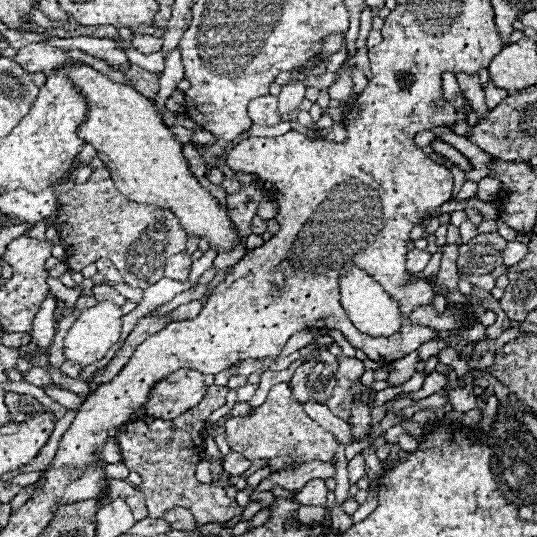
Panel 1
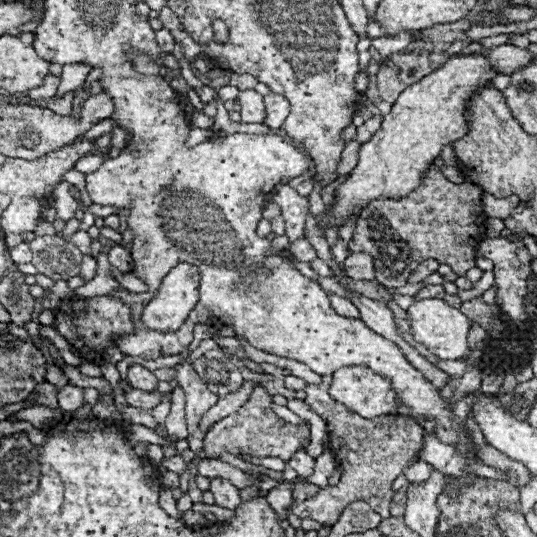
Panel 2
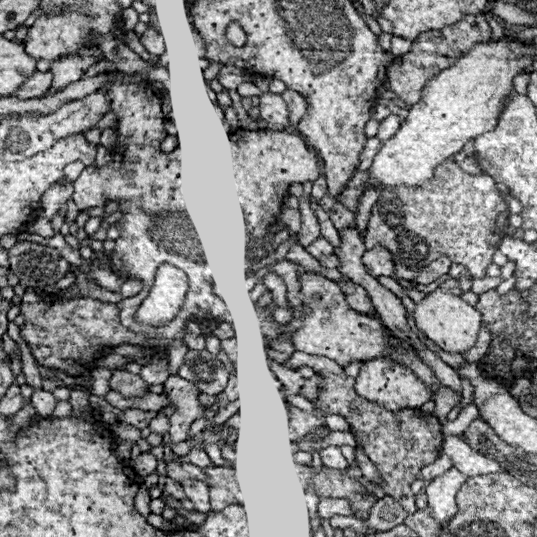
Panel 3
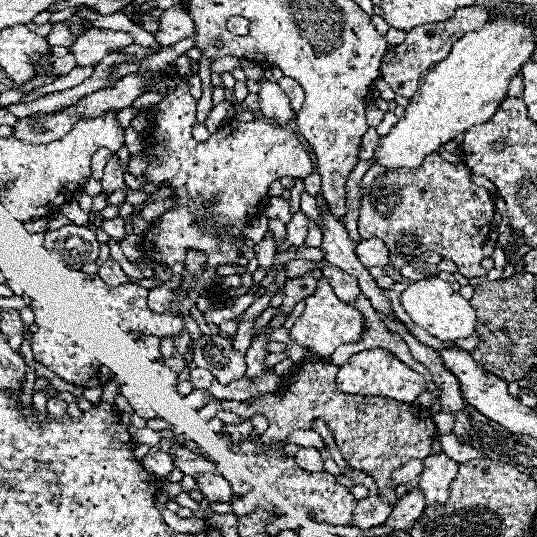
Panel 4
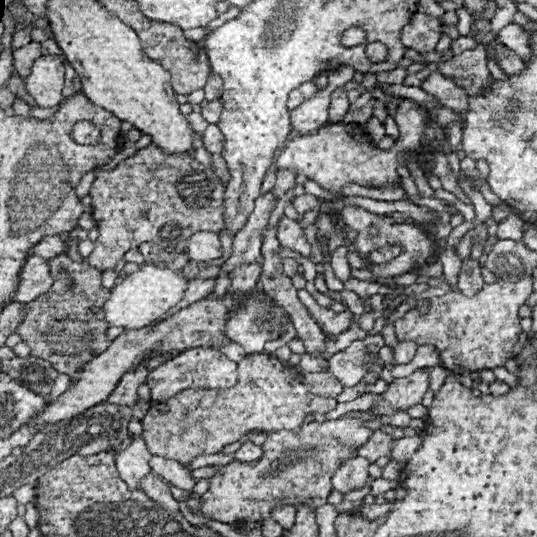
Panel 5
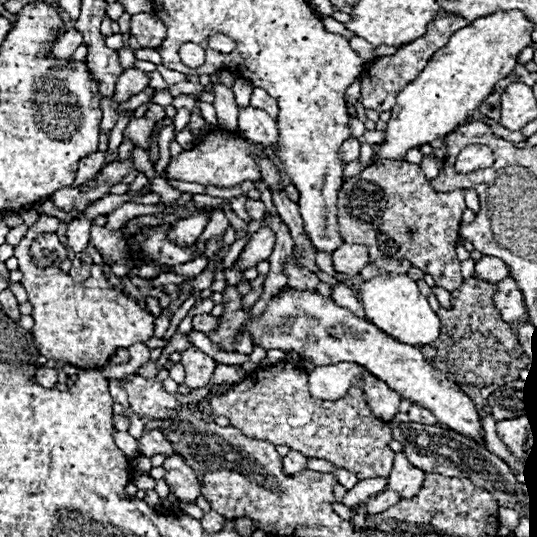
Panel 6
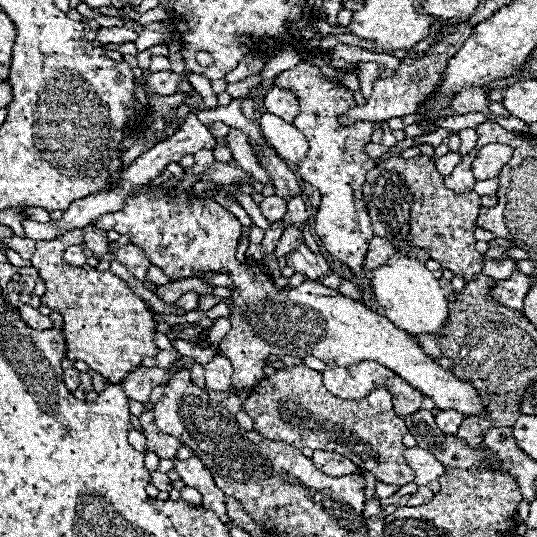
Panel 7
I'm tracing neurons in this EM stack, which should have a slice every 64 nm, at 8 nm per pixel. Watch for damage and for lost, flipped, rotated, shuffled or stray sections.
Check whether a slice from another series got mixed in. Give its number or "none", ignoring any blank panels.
none

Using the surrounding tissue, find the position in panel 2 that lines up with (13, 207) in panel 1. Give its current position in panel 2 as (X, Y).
(523, 207)

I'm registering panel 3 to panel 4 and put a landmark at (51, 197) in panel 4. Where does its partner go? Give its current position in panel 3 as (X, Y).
(22, 214)

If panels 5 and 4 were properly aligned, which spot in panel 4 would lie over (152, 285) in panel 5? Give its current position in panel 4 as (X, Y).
(426, 292)

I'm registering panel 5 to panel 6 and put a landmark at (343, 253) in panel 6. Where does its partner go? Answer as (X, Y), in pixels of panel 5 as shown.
(211, 239)

